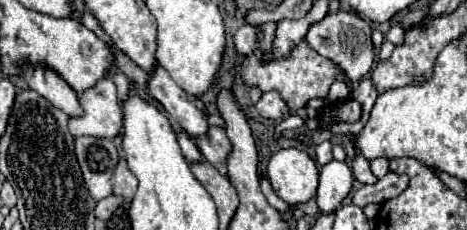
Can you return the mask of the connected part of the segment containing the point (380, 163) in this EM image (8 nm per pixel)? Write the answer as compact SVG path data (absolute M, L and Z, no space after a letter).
M376 158L370 162L370 170L376 178L384 178L390 172L390 160L388 158Z

